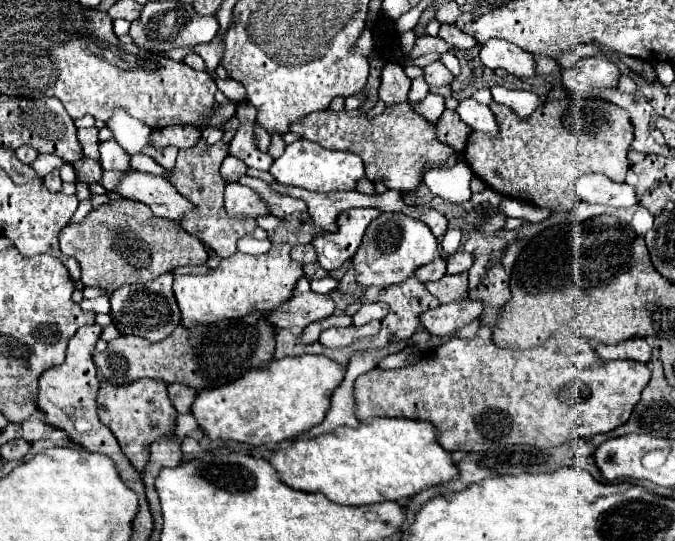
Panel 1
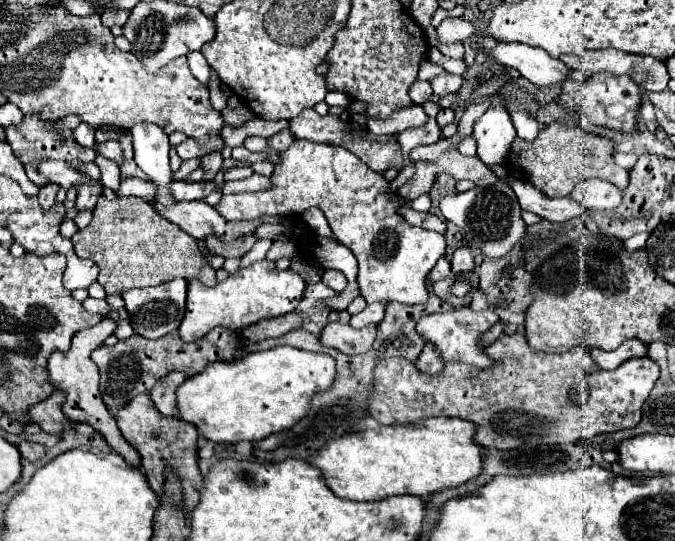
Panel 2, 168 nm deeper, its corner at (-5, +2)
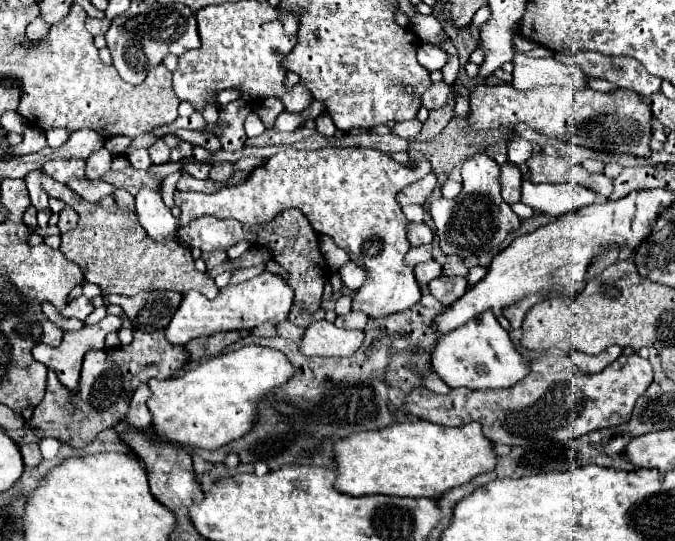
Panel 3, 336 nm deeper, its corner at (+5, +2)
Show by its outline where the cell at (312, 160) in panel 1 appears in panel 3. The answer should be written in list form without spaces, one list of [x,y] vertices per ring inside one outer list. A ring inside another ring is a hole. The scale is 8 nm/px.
[[[349,146],[313,152],[287,148],[271,156],[263,166],[257,166],[249,178],[237,186],[225,186],[213,194],[175,190],[173,198],[181,208],[179,226],[187,226],[199,216],[233,218],[243,224],[267,224],[287,208],[301,210],[315,232],[331,236],[335,244],[349,254],[351,262],[367,270],[367,284],[353,294],[353,310],[365,312],[369,318],[381,318],[407,310],[421,298],[413,268],[407,268],[403,262],[405,252],[411,248],[407,242],[409,220],[395,196],[401,188],[423,176],[419,168],[403,166],[375,148]]]

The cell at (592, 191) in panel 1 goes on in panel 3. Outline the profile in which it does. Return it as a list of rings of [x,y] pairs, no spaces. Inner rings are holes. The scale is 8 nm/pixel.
[[[523,180],[521,202],[547,216],[561,216],[597,202],[597,194],[579,184],[533,184]]]

